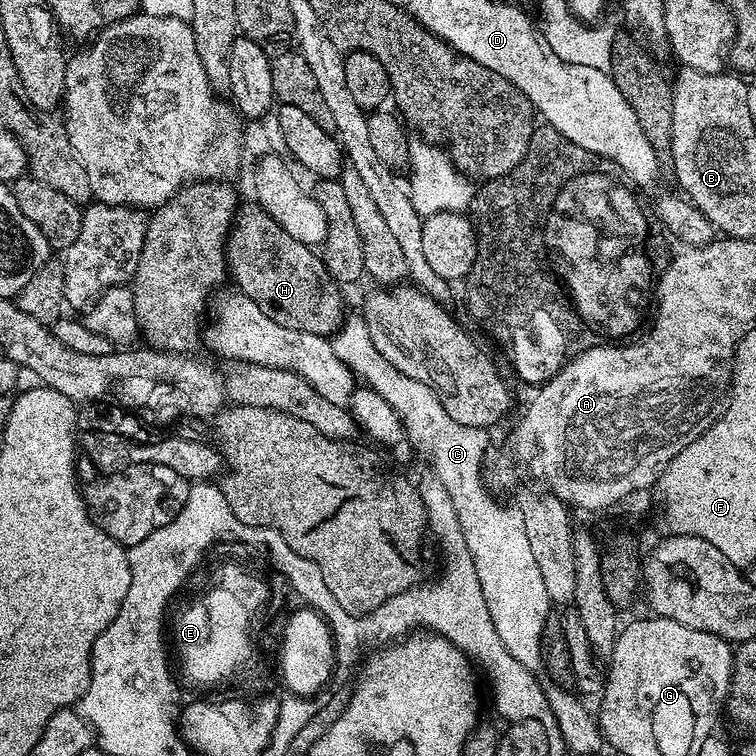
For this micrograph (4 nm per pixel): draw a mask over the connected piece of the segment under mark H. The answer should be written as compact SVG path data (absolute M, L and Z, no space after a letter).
M256 202L241 203L234 213L232 229L226 237L226 272L230 280L240 287L237 289L249 296L258 310L266 314L266 318L274 318L278 326L290 326L290 330L306 330L306 334L331 338L344 325L346 311L344 312L344 304L340 301L341 289L329 279L323 259L314 253L316 252L311 247L286 234L286 230Z

